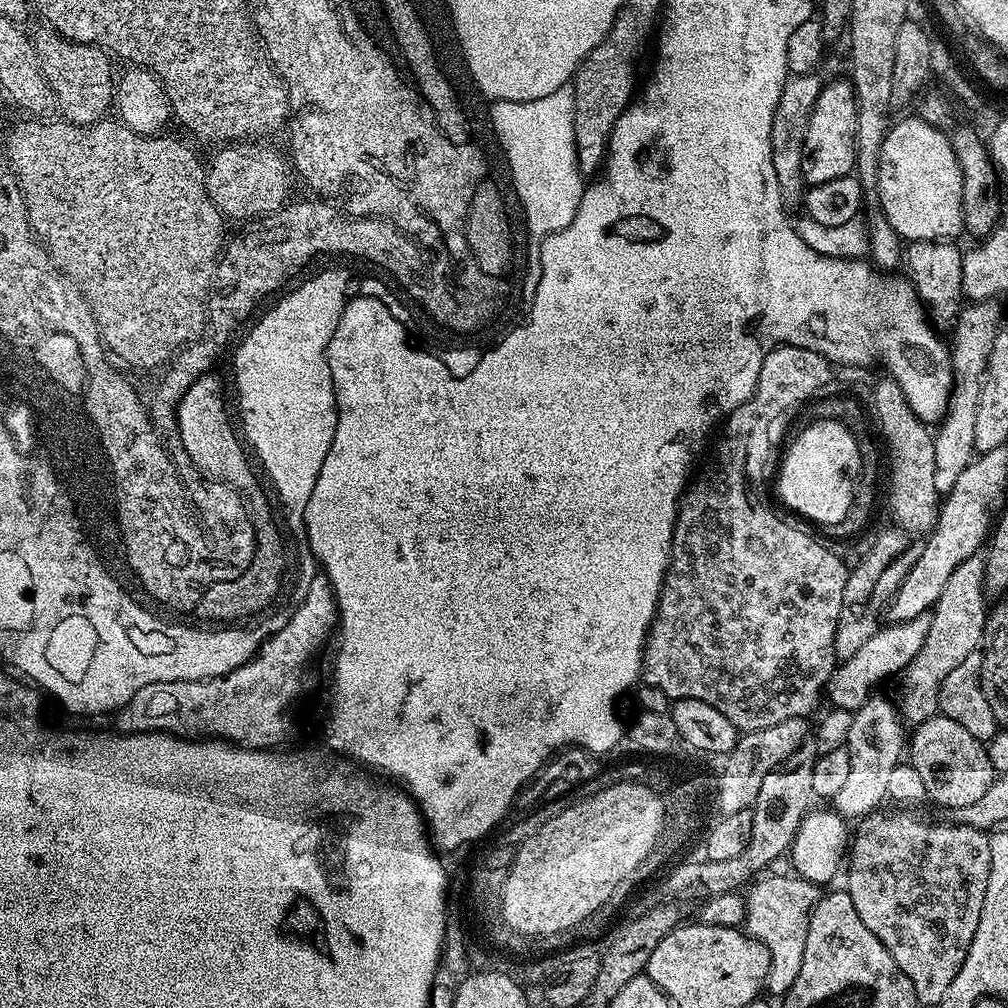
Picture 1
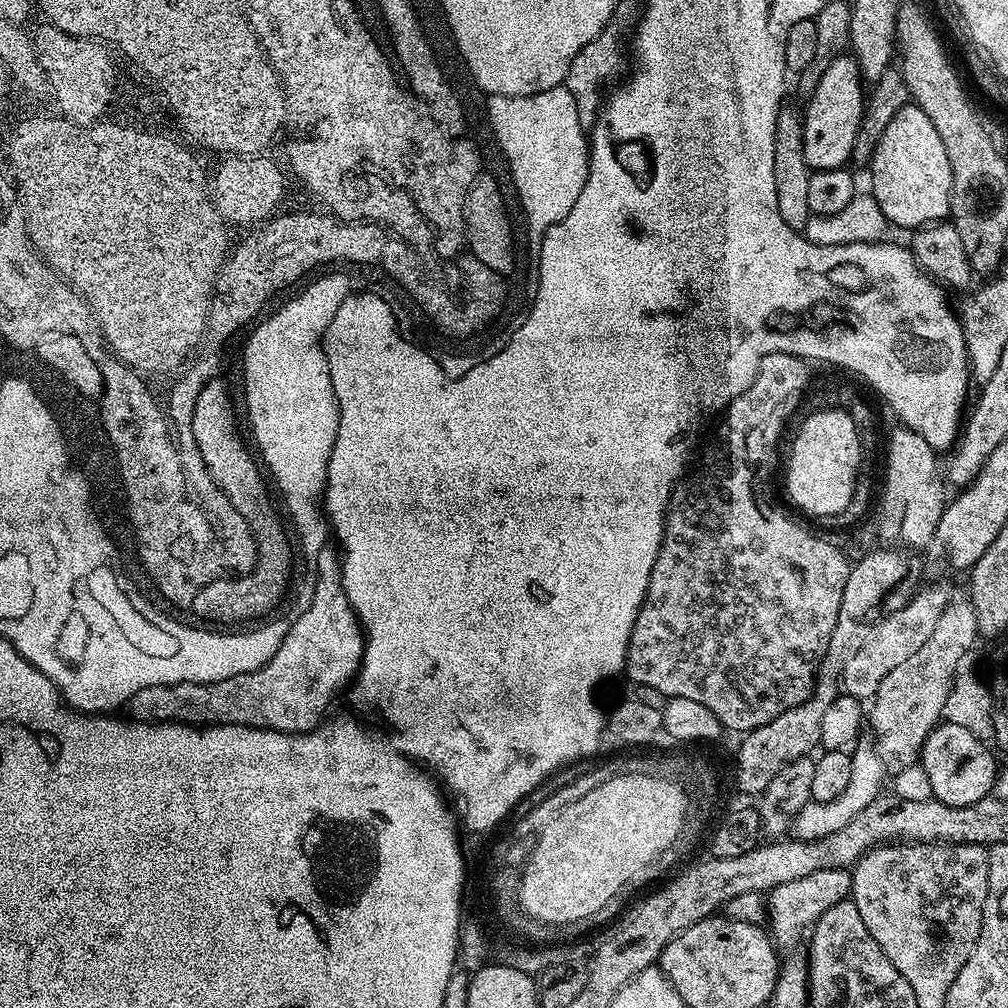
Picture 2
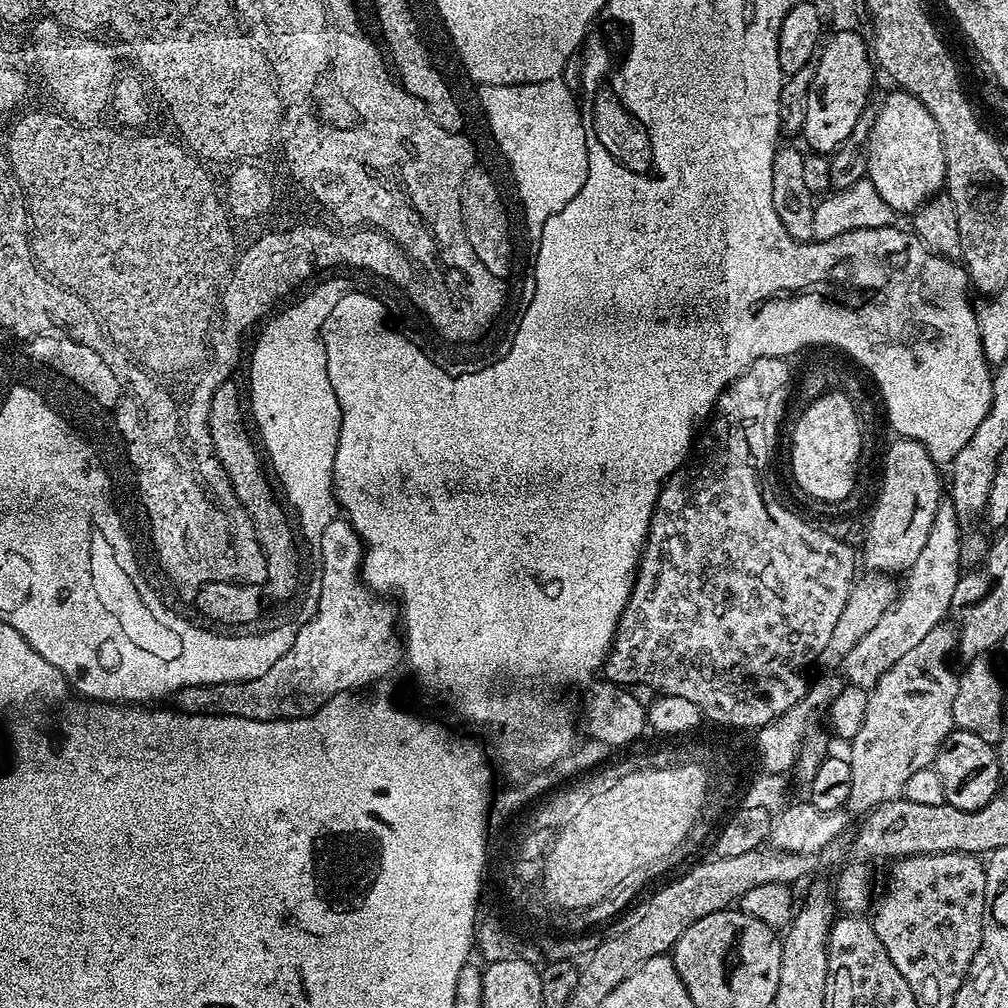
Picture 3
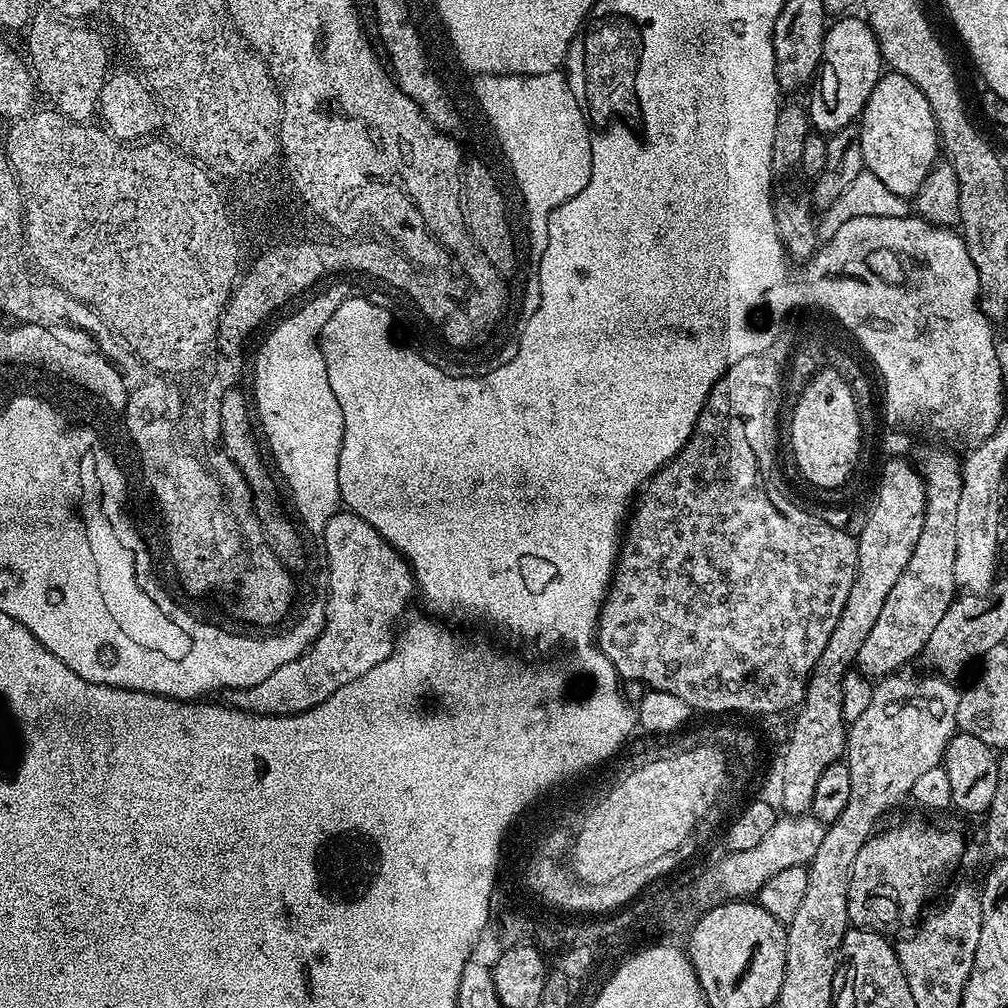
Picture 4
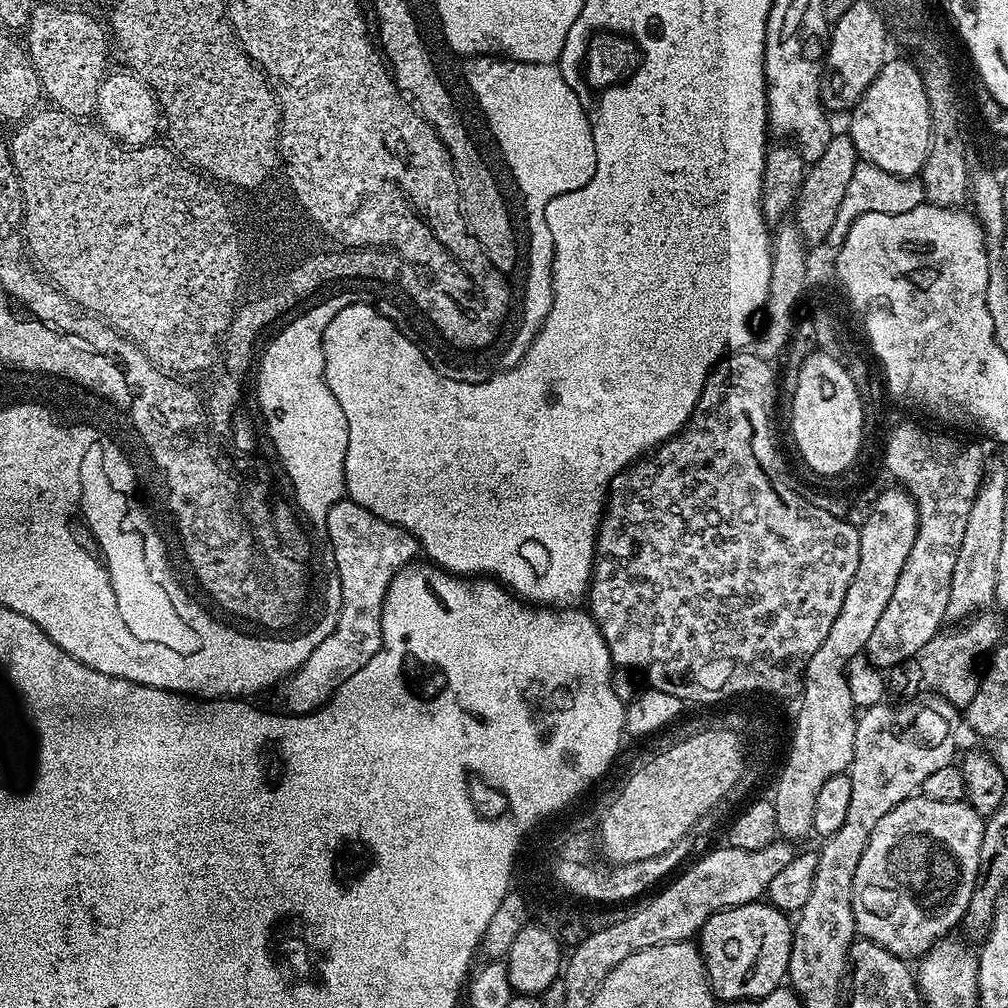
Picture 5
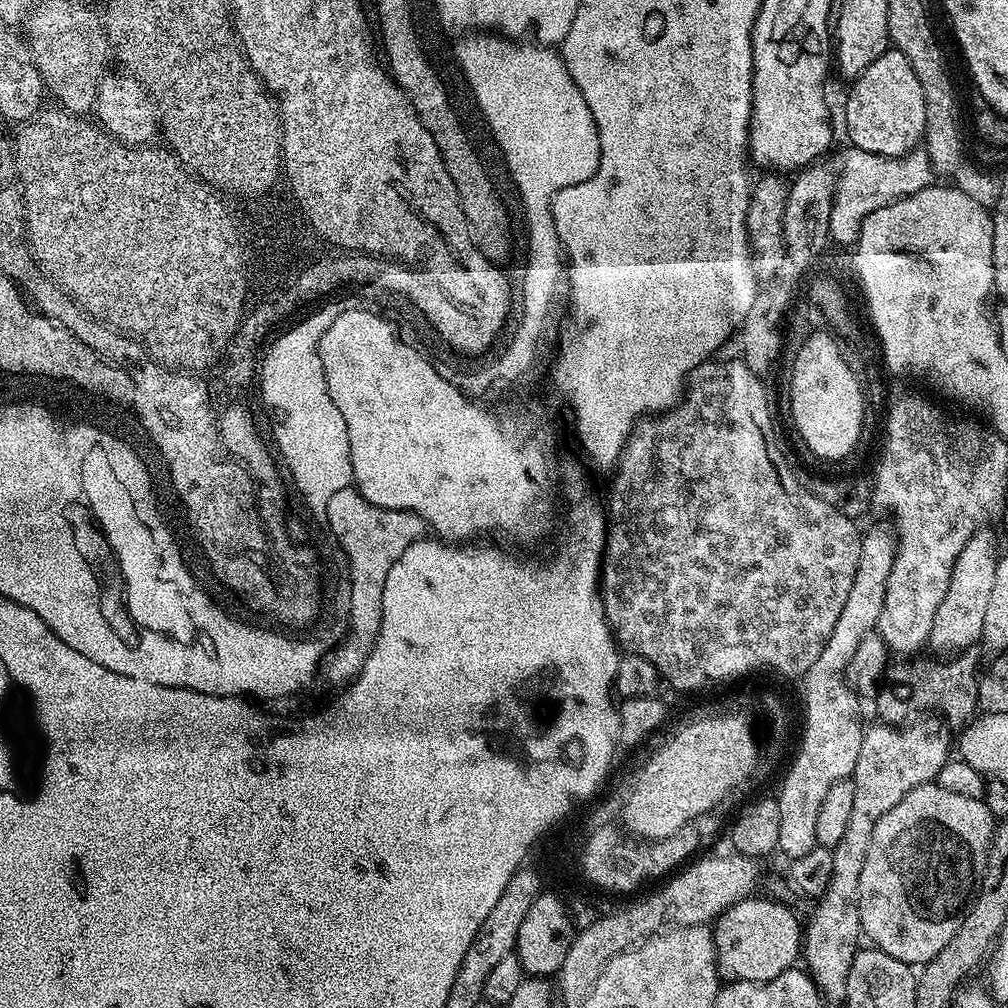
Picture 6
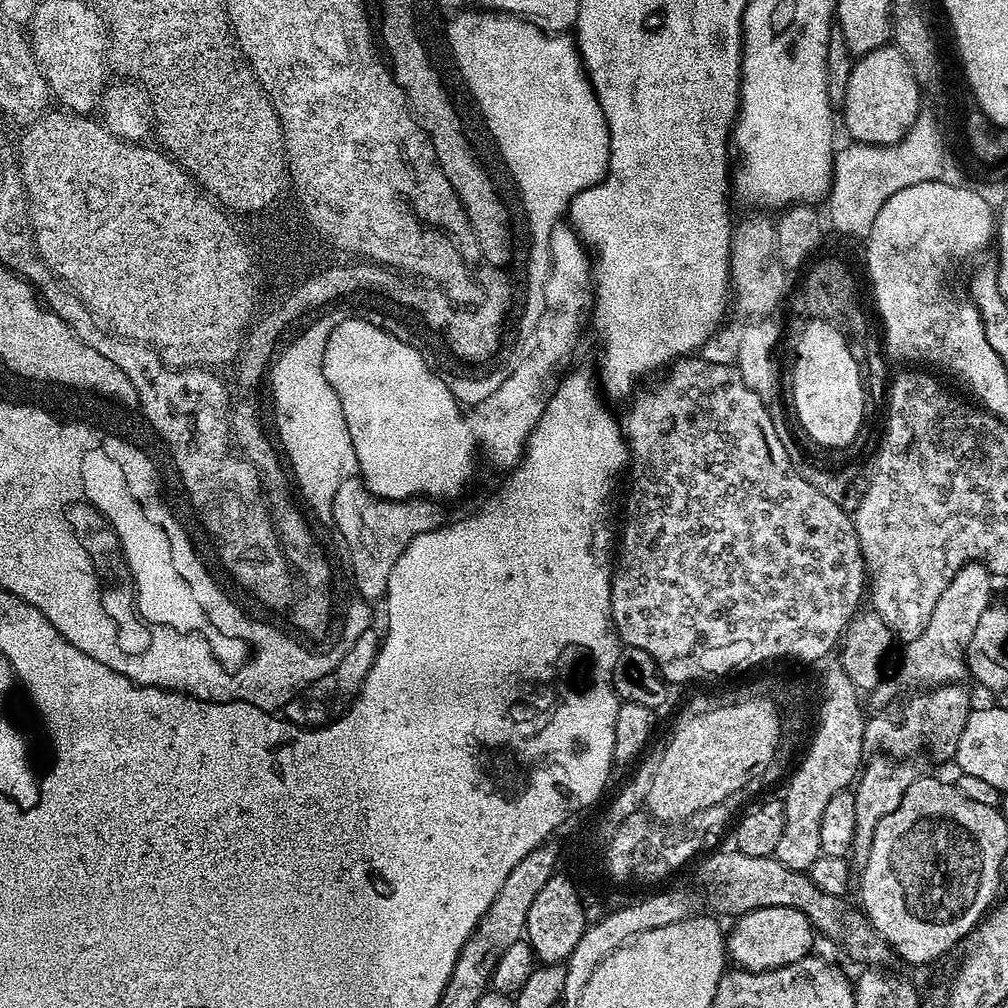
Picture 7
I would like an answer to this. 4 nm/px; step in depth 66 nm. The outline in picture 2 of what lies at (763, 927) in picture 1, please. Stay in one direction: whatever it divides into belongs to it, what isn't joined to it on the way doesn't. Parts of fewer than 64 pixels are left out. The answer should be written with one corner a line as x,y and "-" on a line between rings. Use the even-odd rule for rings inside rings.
823,868
814,874
806,874
806,878
798,878
798,882
782,882
782,886
767,893
767,923
772,924
770,935
777,945
784,950
792,950
800,938
800,932
811,929
813,923
830,906
849,899
852,891
852,874
846,868

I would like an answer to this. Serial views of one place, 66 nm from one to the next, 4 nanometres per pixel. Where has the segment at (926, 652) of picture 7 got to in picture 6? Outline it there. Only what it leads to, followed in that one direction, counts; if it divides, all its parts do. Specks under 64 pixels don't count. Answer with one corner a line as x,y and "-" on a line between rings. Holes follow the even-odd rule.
992,530
974,533
954,562
946,598
942,598
942,606
938,606
938,614
934,614
934,626
930,626
927,647
936,651
933,653
959,654
971,649
972,643
975,645
980,639
990,590
994,587
994,570
998,559
996,536
988,531

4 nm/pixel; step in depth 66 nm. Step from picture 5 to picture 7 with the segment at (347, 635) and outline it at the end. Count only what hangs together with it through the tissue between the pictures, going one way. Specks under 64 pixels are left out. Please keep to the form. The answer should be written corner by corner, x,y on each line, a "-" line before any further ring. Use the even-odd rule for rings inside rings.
359,475
346,478
346,482
338,486
334,493
332,513
340,521
340,527
347,537
357,590
365,600
383,601
390,582
390,570
394,570
394,562
398,562
406,546
410,546
418,534
426,534
445,523
446,517
436,504
439,503
432,498
383,500
367,488

